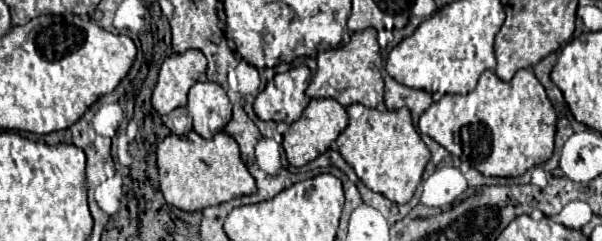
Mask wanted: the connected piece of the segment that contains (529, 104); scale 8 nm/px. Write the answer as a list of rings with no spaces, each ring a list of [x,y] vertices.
[[[488,70],[466,96],[446,94],[440,102],[434,102],[420,116],[418,130],[484,176],[516,178],[550,158],[554,150],[556,112],[532,70],[518,70],[510,82],[502,82]]]

